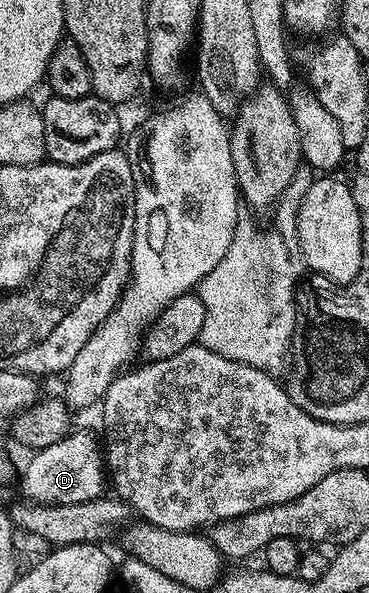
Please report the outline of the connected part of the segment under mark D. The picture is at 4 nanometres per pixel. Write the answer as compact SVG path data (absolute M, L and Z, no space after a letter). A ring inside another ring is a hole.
M72 431L46 449L36 451L33 456L26 465L20 483L23 493L21 496L25 500L42 504L80 504L103 496L104 483L106 487L106 463L97 436L95 439L84 431Z

